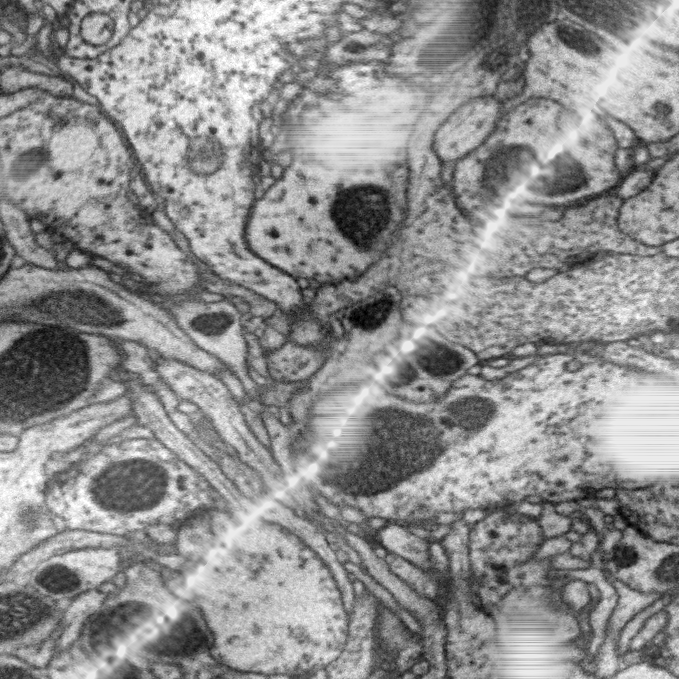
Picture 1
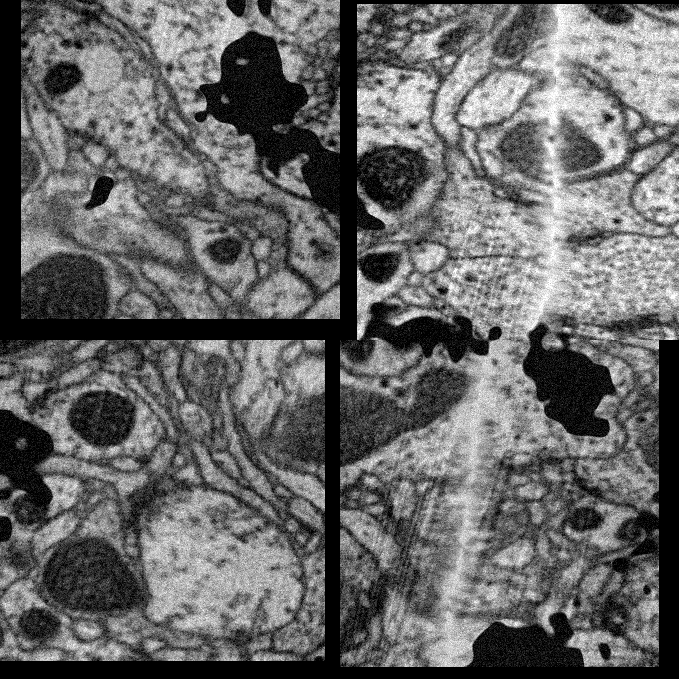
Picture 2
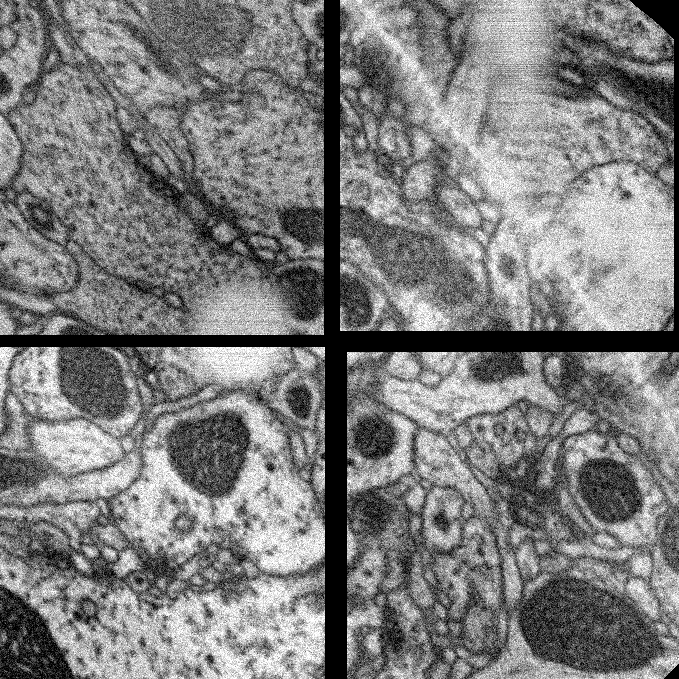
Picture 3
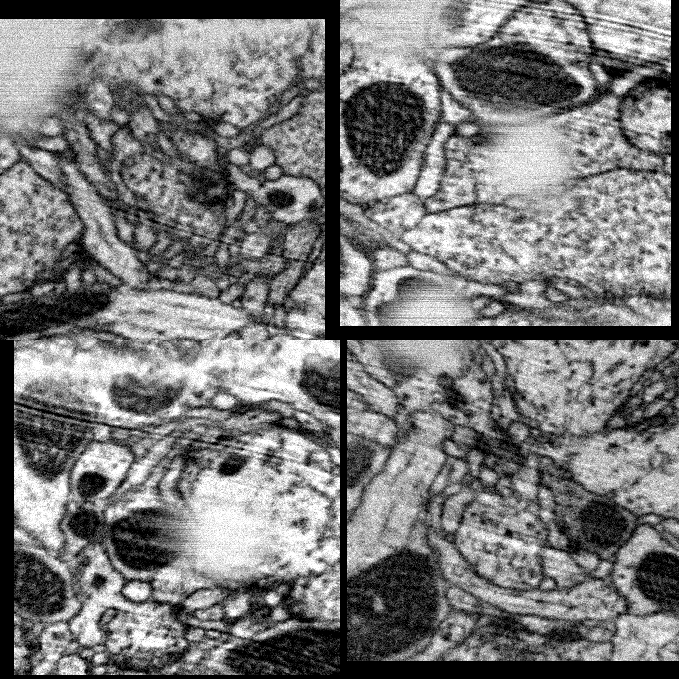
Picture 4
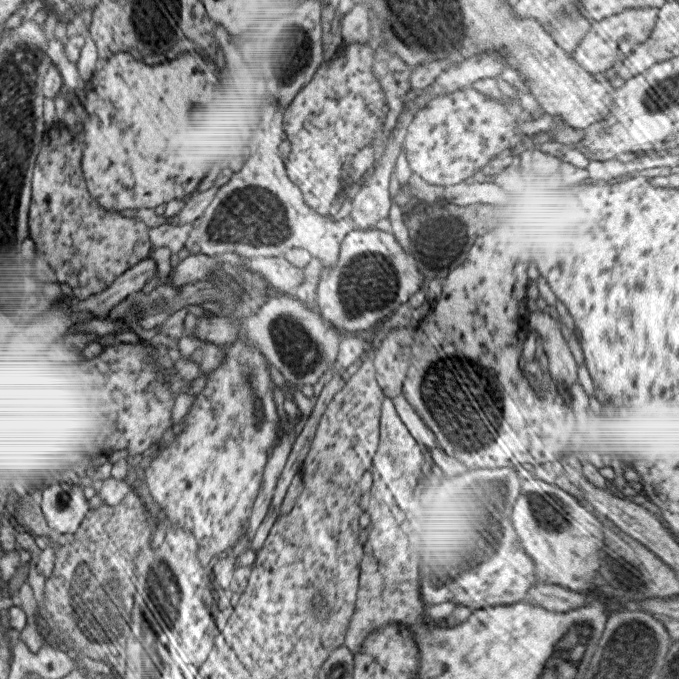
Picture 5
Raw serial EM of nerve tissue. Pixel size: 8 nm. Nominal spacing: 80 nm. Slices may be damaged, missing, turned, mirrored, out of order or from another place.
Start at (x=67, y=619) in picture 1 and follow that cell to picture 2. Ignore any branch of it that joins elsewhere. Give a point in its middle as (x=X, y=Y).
(x=63, y=525)

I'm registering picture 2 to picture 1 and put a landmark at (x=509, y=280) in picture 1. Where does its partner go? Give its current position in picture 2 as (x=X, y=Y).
(x=521, y=261)

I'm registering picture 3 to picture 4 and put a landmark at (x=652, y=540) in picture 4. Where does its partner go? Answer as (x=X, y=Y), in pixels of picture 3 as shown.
(x=352, y=466)

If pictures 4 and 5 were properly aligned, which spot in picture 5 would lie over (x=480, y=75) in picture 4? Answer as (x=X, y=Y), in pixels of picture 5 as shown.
(x=481, y=507)

